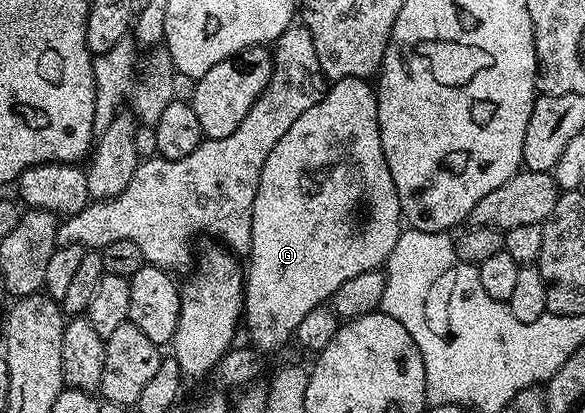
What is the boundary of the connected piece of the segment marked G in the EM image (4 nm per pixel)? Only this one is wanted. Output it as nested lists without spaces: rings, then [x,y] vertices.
[[[337,79],[325,91],[318,105],[310,105],[286,133],[282,133],[282,141],[270,149],[270,157],[266,157],[266,165],[262,165],[262,177],[258,181],[258,193],[254,197],[252,210],[252,260],[246,263],[246,282],[244,285],[243,318],[248,323],[248,331],[252,334],[251,346],[261,353],[272,351],[284,343],[284,338],[291,336],[296,326],[310,313],[310,309],[327,304],[333,293],[350,277],[357,273],[366,273],[383,268],[387,264],[390,253],[398,241],[402,230],[402,216],[398,193],[394,189],[394,177],[390,177],[390,169],[386,165],[386,157],[382,153],[382,137],[378,125],[378,105],[373,84],[368,79]]]

